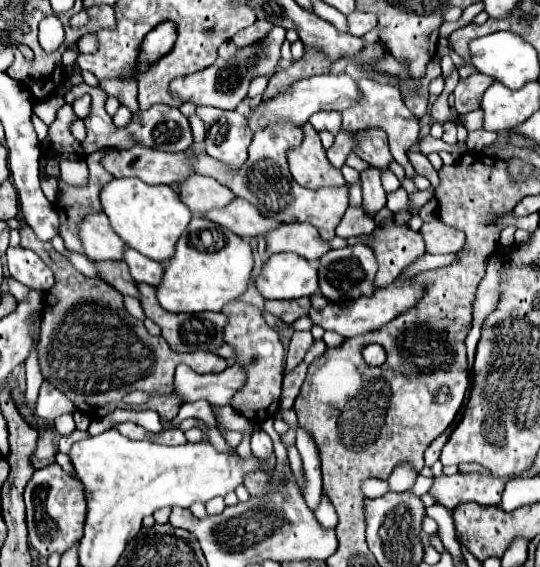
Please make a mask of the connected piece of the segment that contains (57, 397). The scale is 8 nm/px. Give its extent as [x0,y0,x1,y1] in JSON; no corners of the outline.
[36,380,76,424]

